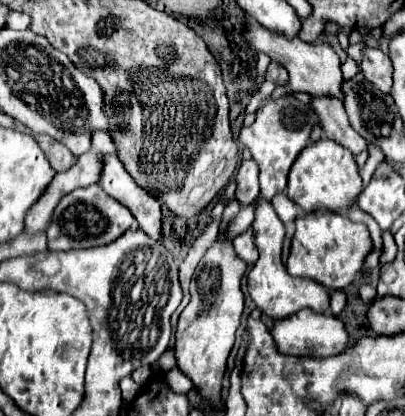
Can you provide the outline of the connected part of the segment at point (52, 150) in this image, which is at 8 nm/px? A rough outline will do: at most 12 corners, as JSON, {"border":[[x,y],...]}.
{"border":[[21,125],[21,133],[33,135],[55,171],[67,171],[77,163],[65,145],[53,137],[35,135]]}

